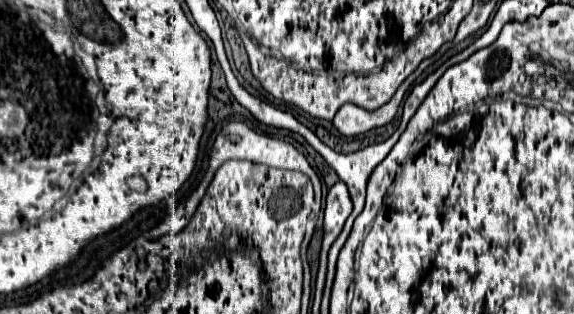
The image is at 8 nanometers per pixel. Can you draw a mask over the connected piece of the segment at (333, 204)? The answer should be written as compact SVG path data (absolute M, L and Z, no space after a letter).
M337 182L329 188L327 200L325 200L325 216L323 216L323 242L321 250L329 250L335 238L339 236L347 216L351 214L351 200L347 194L347 186L343 182Z

